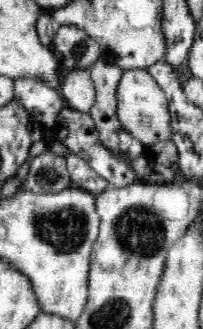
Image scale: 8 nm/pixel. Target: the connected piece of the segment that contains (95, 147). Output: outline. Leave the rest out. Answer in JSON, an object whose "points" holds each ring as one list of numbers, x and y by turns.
{"points":[[66,105,59,110,56,123,50,129,57,132,60,141,66,144,67,149,73,151,77,157,85,159,97,174,109,182,110,186,126,187,132,186,133,183,140,182,140,179,137,177,137,174,127,159,124,159,123,156,121,158,115,158,114,155,98,141,98,134,96,133,94,121,90,114,72,110]]}

